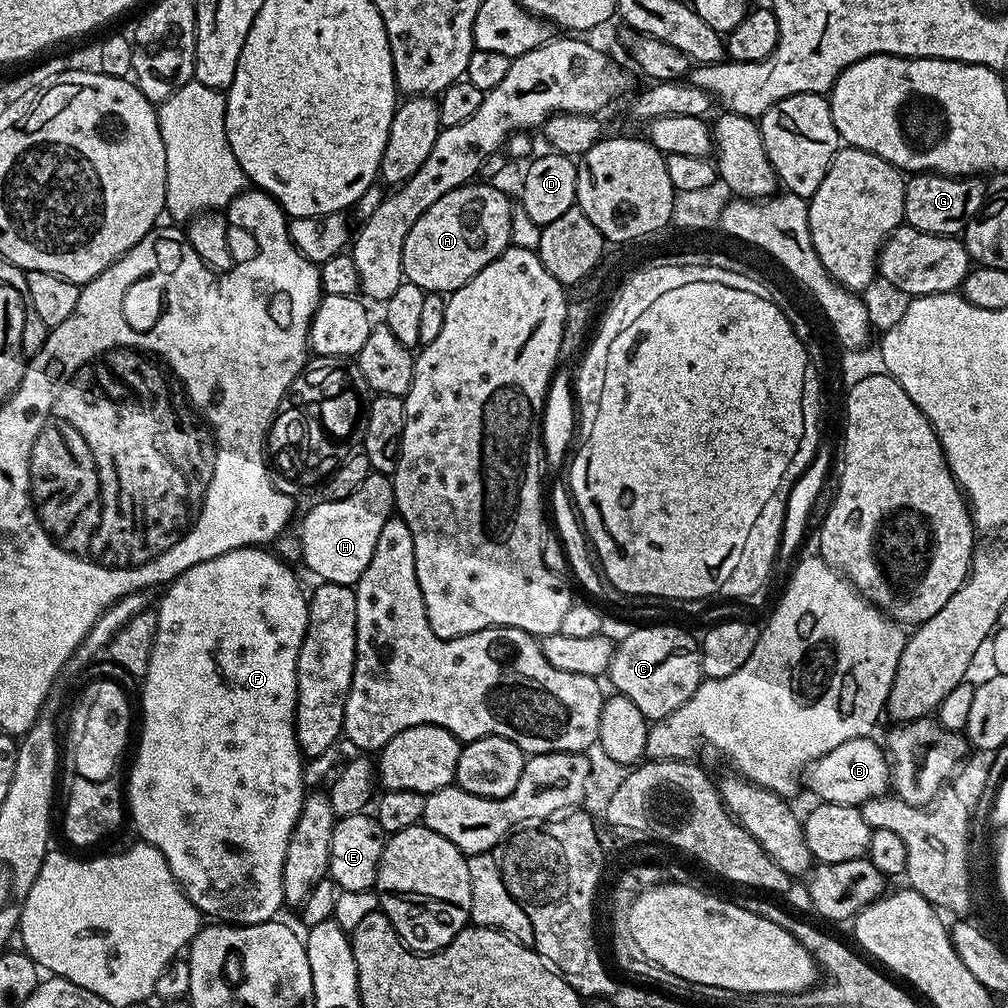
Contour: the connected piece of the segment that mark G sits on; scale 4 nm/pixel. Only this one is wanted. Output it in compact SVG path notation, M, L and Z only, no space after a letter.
M938 172L909 175L904 186L904 224L926 234L959 237L986 203L982 181L975 176L941 176Z

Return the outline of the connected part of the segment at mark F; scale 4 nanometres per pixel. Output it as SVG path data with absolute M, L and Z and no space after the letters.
M260 546L251 548L239 548L238 550L230 550L226 554L222 554L218 558L210 558L206 562L196 564L190 570L186 570L181 576L177 576L163 589L164 597L160 600L160 608L156 612L158 618L158 630L154 638L154 650L150 654L150 666L146 670L146 674L142 678L144 689L140 692L140 708L138 704L138 712L144 715L144 725L140 728L140 745L136 748L136 761L132 764L132 773L128 776L128 788L126 784L126 808L130 813L130 824L136 827L136 832L141 841L145 844L152 844L162 854L162 858L166 858L166 866L170 866L170 874L174 874L174 878L180 883L180 889L186 894L186 898L190 898L190 902L200 911L205 917L211 918L216 922L223 922L233 926L241 924L265 924L267 920L273 919L277 915L276 911L279 908L285 907L284 895L282 894L282 866L286 862L286 846L290 842L290 834L294 830L294 826L300 817L300 811L304 805L306 795L306 787L304 788L304 763L305 757L300 751L300 743L296 737L296 691L298 690L298 682L296 681L296 667L298 666L298 650L302 650L302 642L306 634L306 626L308 625L308 596L306 592L300 589L300 580L288 568L279 555L271 556L268 550Z

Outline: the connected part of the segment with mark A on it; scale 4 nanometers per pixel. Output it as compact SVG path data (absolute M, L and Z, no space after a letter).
M469 182L461 188L450 190L406 234L406 246L402 246L402 270L404 279L409 284L418 286L425 294L438 292L441 294L451 294L466 286L478 270L482 270L494 258L501 256L510 247L510 218L512 217L513 201L508 201L508 196L500 188L495 188L495 183Z

